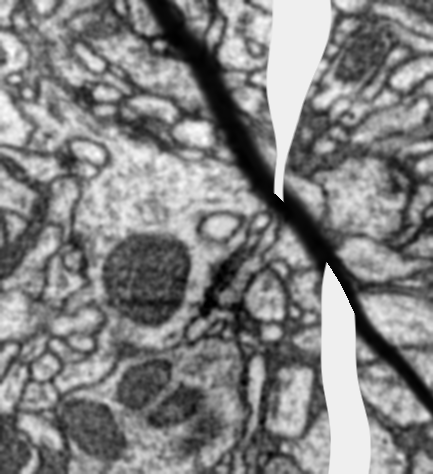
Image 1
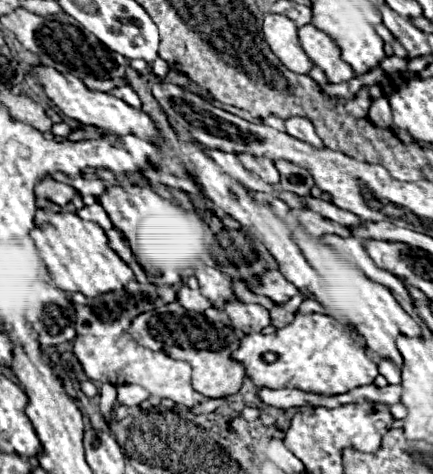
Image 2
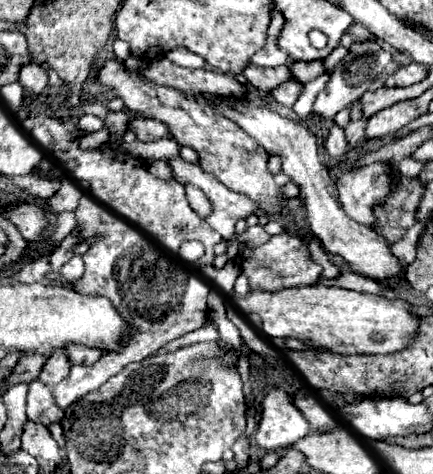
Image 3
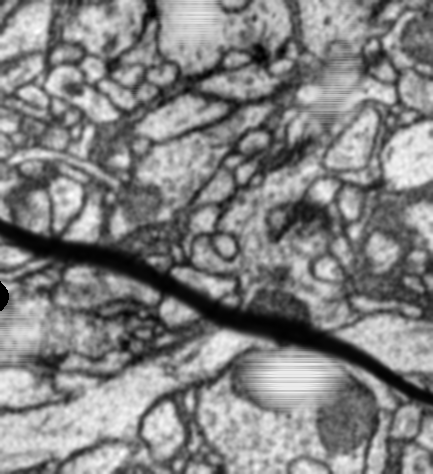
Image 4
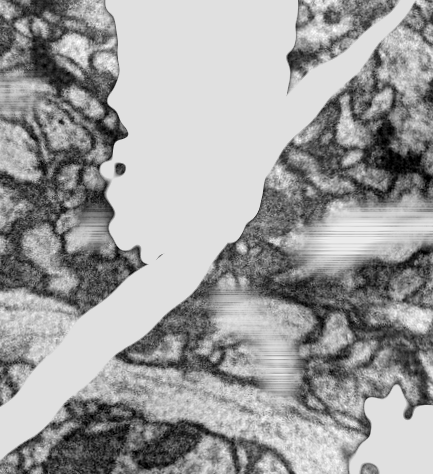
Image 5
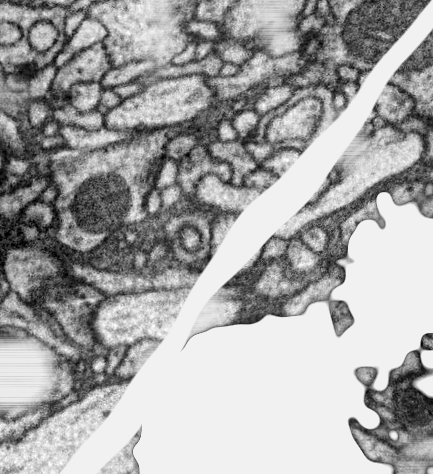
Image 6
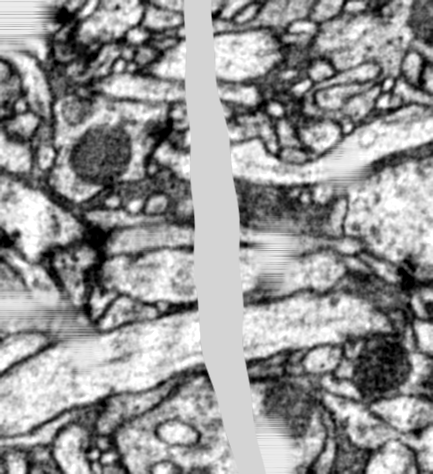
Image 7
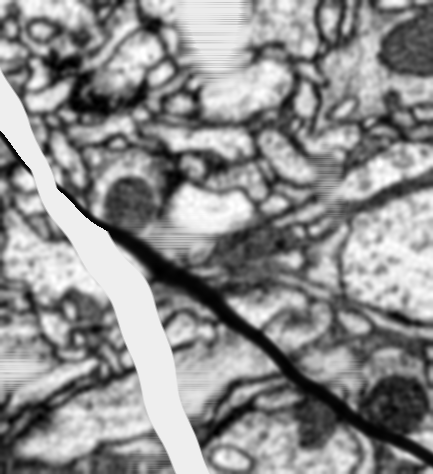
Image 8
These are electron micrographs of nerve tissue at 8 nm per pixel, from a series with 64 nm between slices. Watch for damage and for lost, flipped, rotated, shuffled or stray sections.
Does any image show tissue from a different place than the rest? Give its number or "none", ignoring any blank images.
2

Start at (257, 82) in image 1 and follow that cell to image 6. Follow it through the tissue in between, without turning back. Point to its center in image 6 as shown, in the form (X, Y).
(85, 97)

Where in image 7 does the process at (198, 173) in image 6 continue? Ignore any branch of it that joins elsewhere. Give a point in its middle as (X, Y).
(259, 124)

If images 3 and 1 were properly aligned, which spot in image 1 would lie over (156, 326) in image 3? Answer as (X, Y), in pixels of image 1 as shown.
(147, 326)

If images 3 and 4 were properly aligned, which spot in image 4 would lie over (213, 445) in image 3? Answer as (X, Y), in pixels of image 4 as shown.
(228, 435)

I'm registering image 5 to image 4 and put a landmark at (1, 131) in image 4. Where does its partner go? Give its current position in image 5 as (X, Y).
(422, 137)

